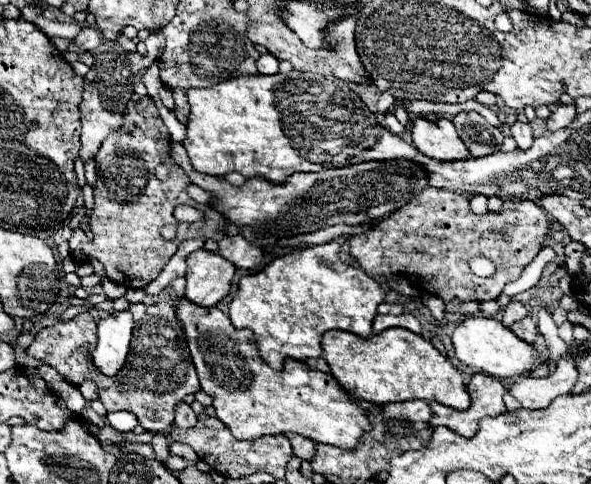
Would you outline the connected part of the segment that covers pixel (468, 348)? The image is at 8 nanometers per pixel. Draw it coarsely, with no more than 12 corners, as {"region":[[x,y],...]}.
{"region":[[495,318],[455,326],[455,354],[495,378],[521,376],[535,346]]}

